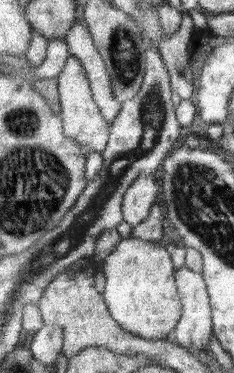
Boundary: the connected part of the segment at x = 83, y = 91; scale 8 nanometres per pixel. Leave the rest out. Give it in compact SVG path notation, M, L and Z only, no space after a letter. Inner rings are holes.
M71 55L66 69L59 76L62 101L62 117L65 120L65 132L70 138L76 139L88 153L92 151L104 152L111 140L111 124L104 116L88 76L82 59Z

